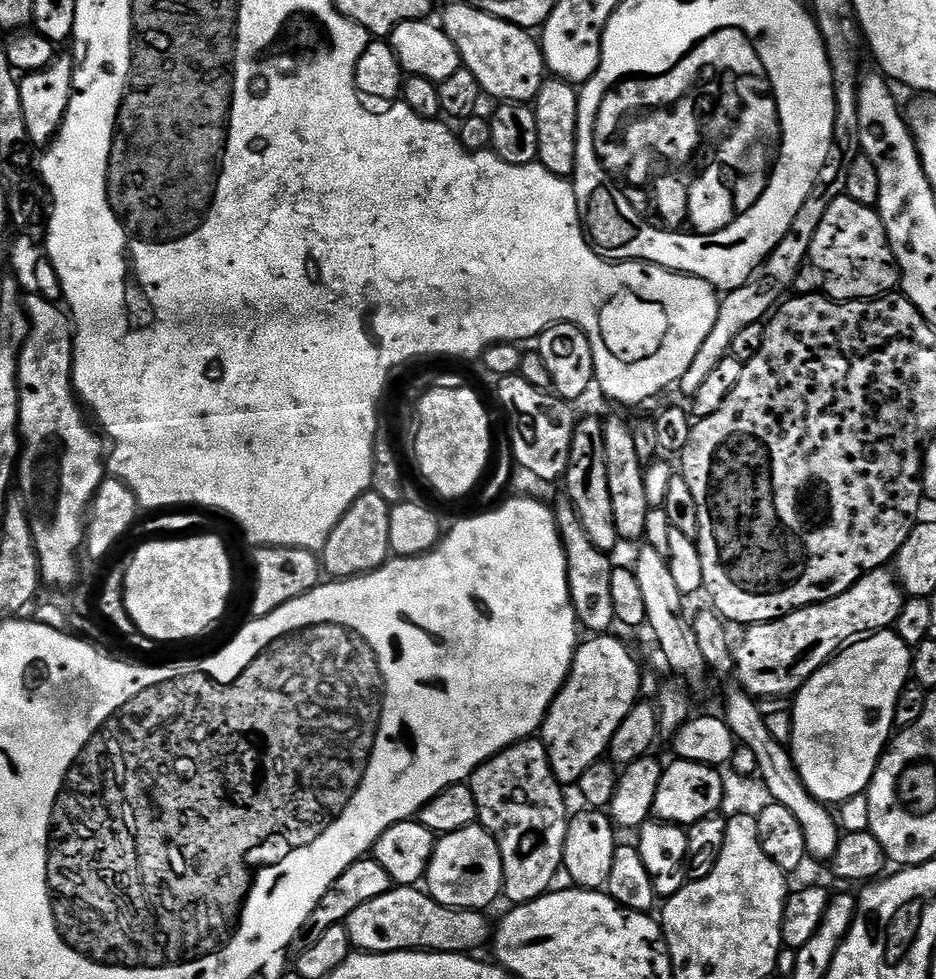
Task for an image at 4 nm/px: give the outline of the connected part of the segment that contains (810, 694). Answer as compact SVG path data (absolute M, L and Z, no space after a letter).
M895 630L874 632L839 649L795 693L790 707L792 762L808 793L821 804L839 806L850 798L867 793L868 783L874 778L880 757L894 735L894 706L910 682L912 653L913 649Z

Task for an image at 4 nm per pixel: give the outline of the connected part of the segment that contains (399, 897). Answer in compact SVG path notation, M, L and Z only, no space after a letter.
M393 886L386 894L379 898L370 898L370 902L362 902L354 914L350 914L344 921L344 928L353 949L361 953L370 952L458 952L472 954L489 943L490 924L483 911L475 908L447 908L442 906L427 891L416 886Z

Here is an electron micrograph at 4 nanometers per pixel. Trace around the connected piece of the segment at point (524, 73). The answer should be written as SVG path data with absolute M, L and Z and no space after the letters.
M467 2L446 5L442 27L458 50L461 65L468 68L474 78L478 78L478 86L485 97L493 96L493 101L509 104L531 105L535 101L538 90L546 79L546 69L544 51L540 49L539 39L529 29L520 28L517 24L506 22L494 14L483 12L481 8L470 6Z

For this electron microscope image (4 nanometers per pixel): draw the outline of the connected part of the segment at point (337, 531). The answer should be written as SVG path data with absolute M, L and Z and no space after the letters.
M371 490L363 492L350 510L346 510L322 549L322 568L331 579L345 580L351 576L361 576L376 571L387 562L392 552L389 511L390 504Z

